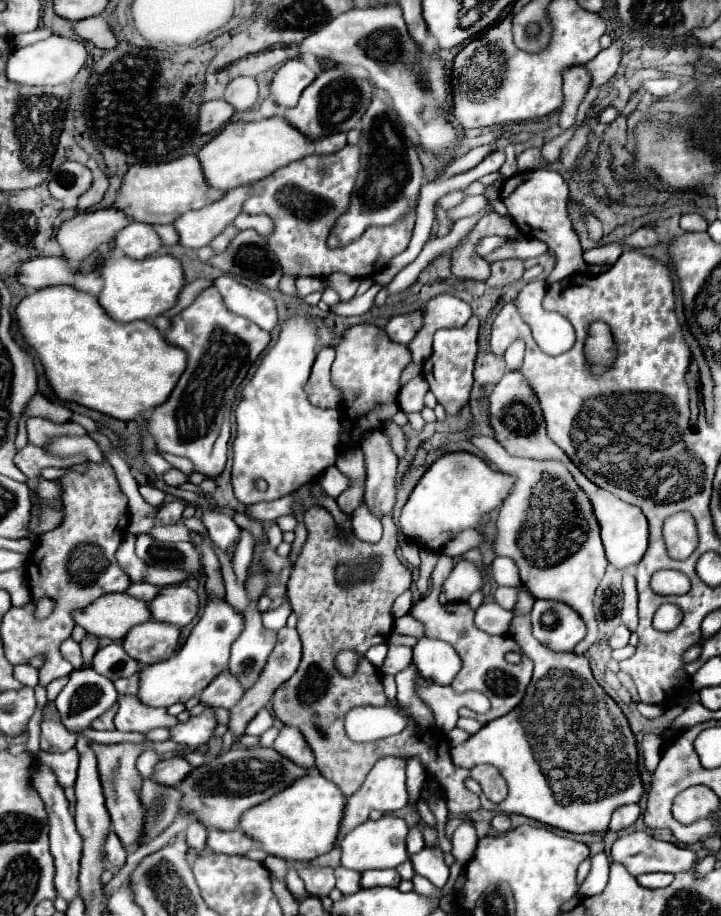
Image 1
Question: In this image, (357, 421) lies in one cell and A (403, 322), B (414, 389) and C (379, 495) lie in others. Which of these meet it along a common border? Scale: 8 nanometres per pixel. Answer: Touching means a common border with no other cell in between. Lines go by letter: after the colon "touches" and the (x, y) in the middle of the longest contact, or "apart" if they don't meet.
A: touches (393, 340)
B: touches (397, 397)
C: touches (386, 435)

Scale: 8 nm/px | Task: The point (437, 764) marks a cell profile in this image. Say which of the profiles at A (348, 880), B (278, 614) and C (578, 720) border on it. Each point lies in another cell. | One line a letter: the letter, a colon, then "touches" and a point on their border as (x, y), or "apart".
A: apart
B: touches (290, 605)
C: touches (472, 792)

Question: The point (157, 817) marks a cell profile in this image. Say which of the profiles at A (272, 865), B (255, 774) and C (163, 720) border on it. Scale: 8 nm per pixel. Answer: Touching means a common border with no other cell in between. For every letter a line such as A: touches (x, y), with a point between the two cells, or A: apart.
A: apart
B: touches (181, 797)
C: apart

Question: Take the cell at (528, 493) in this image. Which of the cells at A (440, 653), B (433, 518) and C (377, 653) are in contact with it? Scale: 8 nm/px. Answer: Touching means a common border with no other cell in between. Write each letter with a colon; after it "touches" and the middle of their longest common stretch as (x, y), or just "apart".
A: apart
B: touches (504, 473)
C: apart

